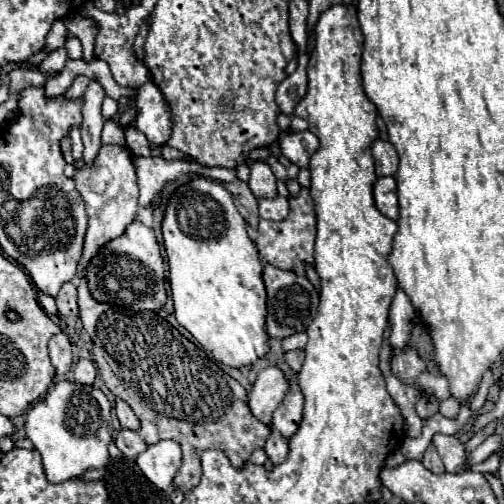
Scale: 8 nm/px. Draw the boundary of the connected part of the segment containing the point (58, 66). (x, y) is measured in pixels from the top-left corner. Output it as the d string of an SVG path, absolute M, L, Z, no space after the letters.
M64 47L52 51L52 53L40 63L40 73L46 75L46 77L56 77L56 75L62 71L66 59L68 59L68 57L66 57L66 49L64 49Z

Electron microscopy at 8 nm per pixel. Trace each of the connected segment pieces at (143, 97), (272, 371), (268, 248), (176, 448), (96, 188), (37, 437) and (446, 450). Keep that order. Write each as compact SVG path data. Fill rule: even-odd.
M146 83L138 89L136 105L140 105L140 117L136 127L156 145L164 145L168 141L168 133L172 123L168 121L168 109L164 109L164 101L160 97L160 89L156 85Z
M274 365L262 369L258 373L252 391L248 393L248 405L252 415L264 425L270 425L272 413L282 403L286 391L288 391L288 381L284 373L280 373L280 369L276 369Z
M300 189L296 197L288 197L290 213L284 221L264 221L260 219L258 225L258 237L256 237L256 249L260 253L260 259L270 263L272 267L292 271L300 277L306 277L306 263L314 265L314 235L316 235L316 211L314 211L314 199L310 195L310 189Z
M176 441L154 443L136 459L140 471L158 489L166 489L172 485L172 479L178 473L180 463L182 463L182 455L180 455L180 445L176 445Z
M102 145L96 159L92 163L86 163L84 167L78 167L74 173L74 183L78 193L84 199L86 213L88 213L88 231L84 237L84 255L80 259L80 265L84 267L112 237L120 237L124 233L126 225L134 221L138 211L138 177L136 177L136 165L132 159L132 151L128 145Z
M60 381L50 387L46 397L38 401L26 417L26 435L42 455L48 481L62 483L80 477L88 469L104 467L110 459L108 443L112 441L112 407L94 385Z
M434 435L432 441L434 441L436 451L442 457L448 473L464 473L470 469L466 443L458 441L456 437L448 437L448 435Z

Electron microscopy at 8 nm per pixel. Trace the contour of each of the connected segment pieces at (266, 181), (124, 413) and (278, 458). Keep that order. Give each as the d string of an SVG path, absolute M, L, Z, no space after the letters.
M254 161L250 165L250 179L248 179L248 187L254 193L254 197L266 197L266 199L274 199L276 193L276 177L272 175L270 167L266 165L266 161Z
M116 399L116 415L118 415L118 421L124 429L136 429L136 431L140 429L140 421L126 401Z
M272 431L266 445L264 445L264 451L266 455L272 459L272 463L282 463L288 455L288 441L278 433L278 431Z

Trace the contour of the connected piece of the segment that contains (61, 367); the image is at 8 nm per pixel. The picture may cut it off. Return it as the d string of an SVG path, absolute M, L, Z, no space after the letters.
M56 333L50 339L48 349L50 349L52 365L56 367L56 373L64 375L66 371L70 371L70 367L72 367L72 347L70 347L68 337L64 333Z

